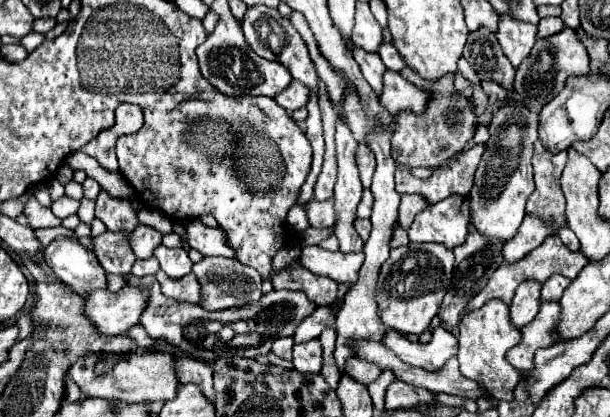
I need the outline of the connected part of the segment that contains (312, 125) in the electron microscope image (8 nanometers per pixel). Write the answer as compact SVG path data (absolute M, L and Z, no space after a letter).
M307 105L307 111L309 111L309 117L305 121L305 135L313 145L313 167L311 167L311 173L305 181L305 187L301 189L299 203L305 203L307 199L313 197L313 187L315 187L315 181L319 177L319 171L323 165L323 151L325 151L323 149L323 127L321 127L319 105Z

